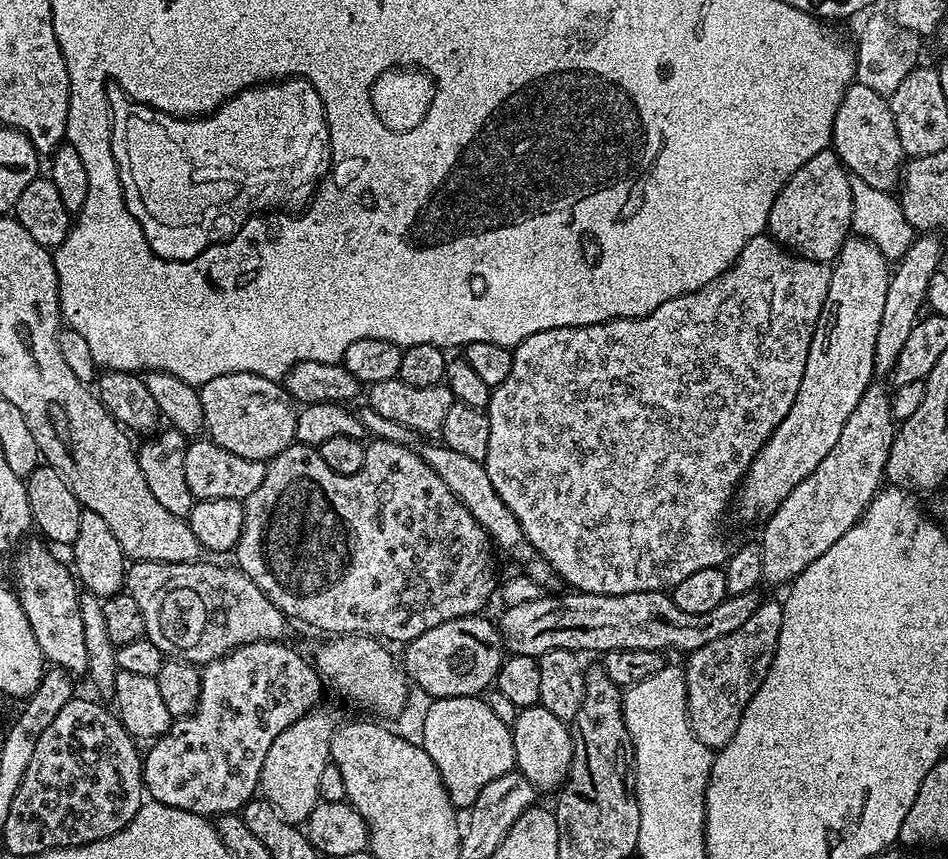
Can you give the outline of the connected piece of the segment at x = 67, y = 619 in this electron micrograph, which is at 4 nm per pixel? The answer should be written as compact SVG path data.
M29 539L15 553L16 560L14 556L16 597L20 600L22 610L30 622L30 630L34 630L34 638L38 638L38 646L45 661L49 665L64 669L69 674L87 673L85 635L82 634L82 619L79 613L81 591L73 573L67 567L64 569L52 557L53 549L43 539L35 539Z

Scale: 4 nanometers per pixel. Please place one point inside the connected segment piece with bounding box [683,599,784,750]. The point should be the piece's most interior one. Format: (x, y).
(721, 677)

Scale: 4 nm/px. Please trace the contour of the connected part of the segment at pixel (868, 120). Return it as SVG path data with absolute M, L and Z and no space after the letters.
M853 82L845 90L838 114L834 114L831 151L844 163L849 173L874 190L886 190L891 193L901 183L902 173L906 167L906 157L902 142L898 138L898 126L894 122L892 105L889 97Z

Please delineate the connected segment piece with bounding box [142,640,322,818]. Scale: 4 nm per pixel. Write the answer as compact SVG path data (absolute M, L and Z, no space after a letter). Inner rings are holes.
M259 640L238 646L233 652L228 652L222 658L211 660L209 664L203 665L200 677L202 678L202 692L196 703L196 711L189 716L181 716L173 719L172 725L166 730L166 734L159 736L157 740L151 741L152 748L143 753L143 785L147 795L151 799L162 802L166 806L174 806L174 810L186 810L190 814L219 818L229 814L236 814L243 809L249 800L257 795L260 786L260 775L262 774L262 762L266 762L266 750L274 746L274 738L282 734L298 718L302 718L307 712L313 711L320 700L320 684L322 688L322 677L311 663L308 664L292 648L287 648L287 643L278 640Z

